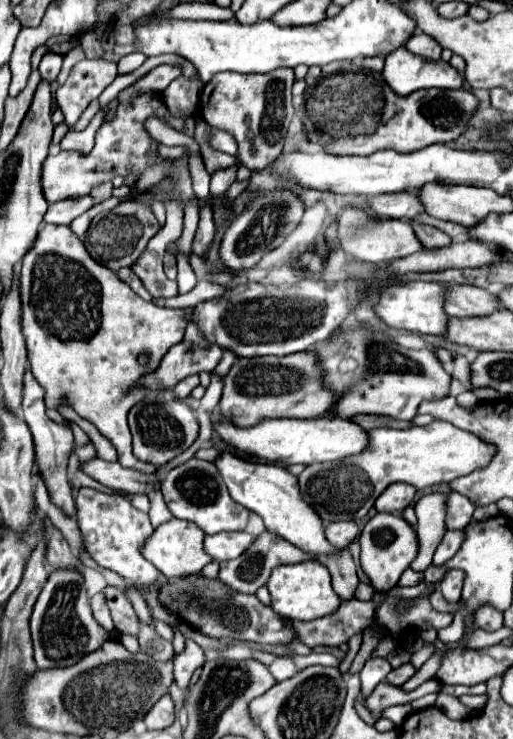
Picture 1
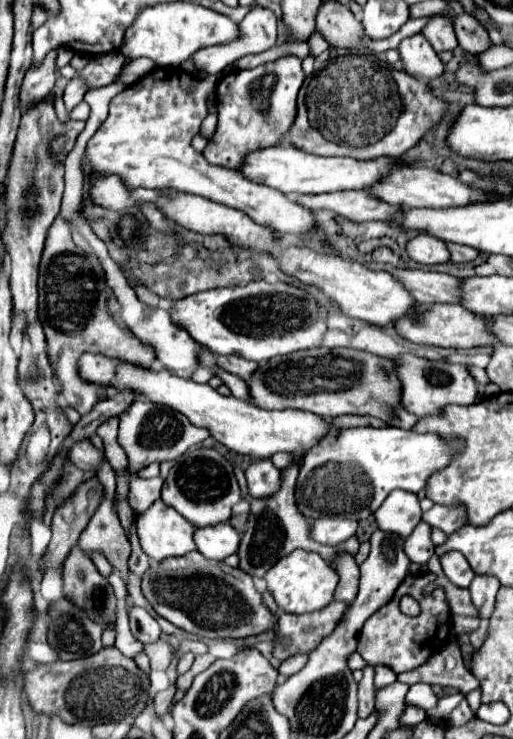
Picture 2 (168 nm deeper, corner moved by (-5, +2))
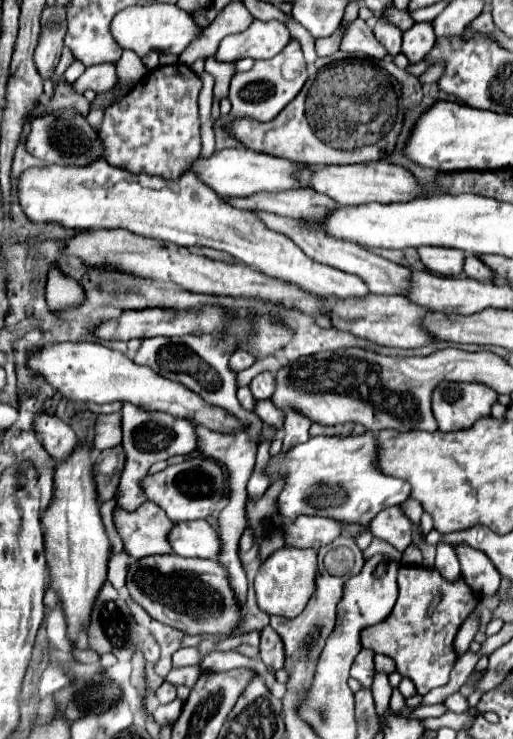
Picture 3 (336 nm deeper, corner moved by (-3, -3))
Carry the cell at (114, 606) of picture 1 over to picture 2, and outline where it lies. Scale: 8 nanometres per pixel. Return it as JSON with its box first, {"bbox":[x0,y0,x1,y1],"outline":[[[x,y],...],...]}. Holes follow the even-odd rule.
{"bbox":[129,607,161,643],"outline":[[[133,607],[129,613],[129,623],[131,623],[131,631],[133,635],[143,643],[155,643],[161,635],[161,627],[159,623],[141,607]]]}

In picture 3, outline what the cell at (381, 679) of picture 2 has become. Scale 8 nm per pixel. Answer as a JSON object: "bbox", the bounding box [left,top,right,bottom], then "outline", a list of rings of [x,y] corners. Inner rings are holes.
{"bbox":[375,654,395,674],"outline":[[[377,654],[375,656],[375,672],[383,672],[383,674],[393,674],[395,672],[395,662],[389,656]]]}

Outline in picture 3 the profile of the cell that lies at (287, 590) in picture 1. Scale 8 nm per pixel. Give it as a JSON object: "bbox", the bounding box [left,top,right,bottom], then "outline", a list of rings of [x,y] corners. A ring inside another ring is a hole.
{"bbox":[255,548,317,618],"outline":[[[281,548],[271,554],[259,568],[255,578],[257,604],[267,614],[279,614],[285,618],[295,618],[307,606],[307,600],[315,592],[315,576],[317,576],[317,552],[315,550],[297,550],[297,548]]]}

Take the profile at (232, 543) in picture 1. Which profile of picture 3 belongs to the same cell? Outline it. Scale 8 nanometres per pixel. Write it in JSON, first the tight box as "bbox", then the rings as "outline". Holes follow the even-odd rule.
{"bbox":[169,520,221,560],"outline":[[[195,520],[175,524],[169,534],[169,542],[175,554],[183,558],[211,558],[217,560],[221,552],[221,540],[217,530],[207,520]]]}

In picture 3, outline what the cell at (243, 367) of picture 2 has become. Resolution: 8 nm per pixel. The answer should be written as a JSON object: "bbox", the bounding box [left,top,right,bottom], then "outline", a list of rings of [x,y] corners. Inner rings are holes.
{"bbox":[249,372,275,400],"outline":[[[271,372],[257,374],[249,384],[249,390],[251,390],[253,398],[257,398],[257,400],[269,400],[273,394],[273,388],[275,388],[275,380],[273,380]]]}

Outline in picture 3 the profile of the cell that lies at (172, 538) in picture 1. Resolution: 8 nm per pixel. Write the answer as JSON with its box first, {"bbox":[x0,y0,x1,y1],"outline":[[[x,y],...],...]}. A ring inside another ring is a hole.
{"bbox":[113,502,175,560],"outline":[[[145,502],[135,512],[115,510],[113,522],[131,558],[139,560],[143,556],[173,552],[167,532],[171,532],[175,524],[155,502]]]}

